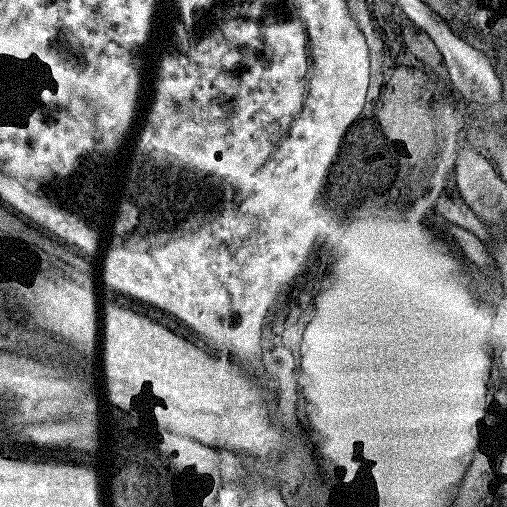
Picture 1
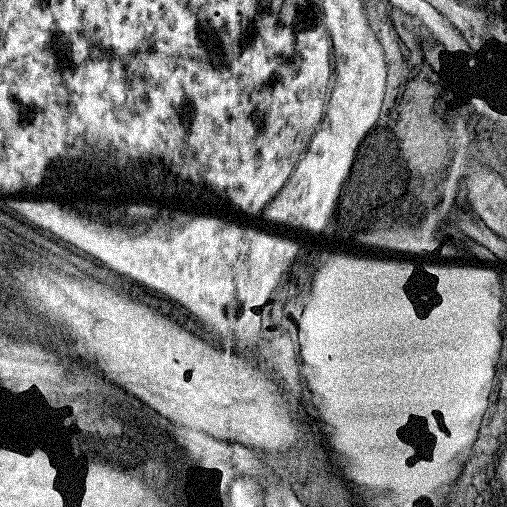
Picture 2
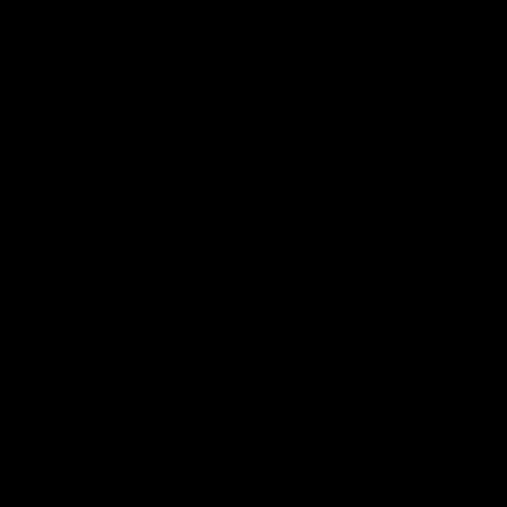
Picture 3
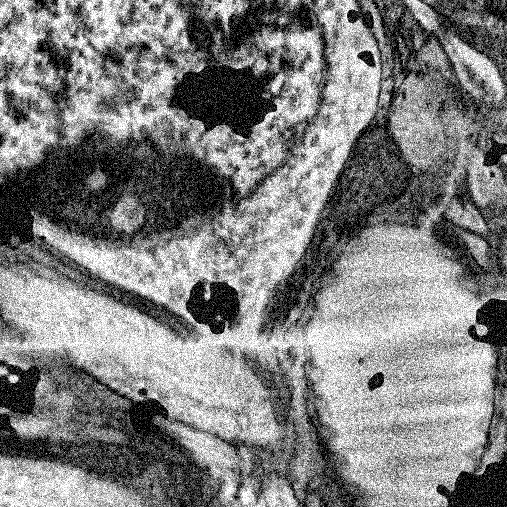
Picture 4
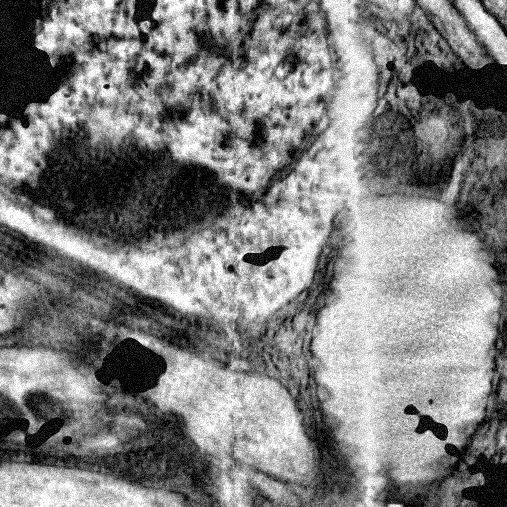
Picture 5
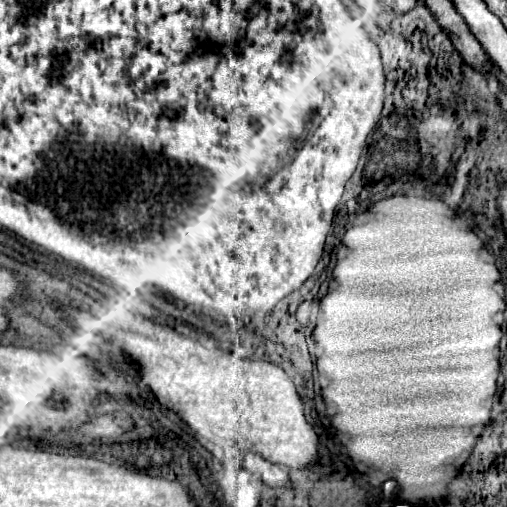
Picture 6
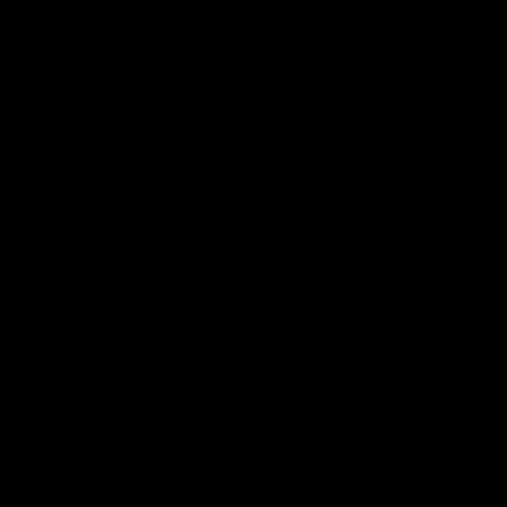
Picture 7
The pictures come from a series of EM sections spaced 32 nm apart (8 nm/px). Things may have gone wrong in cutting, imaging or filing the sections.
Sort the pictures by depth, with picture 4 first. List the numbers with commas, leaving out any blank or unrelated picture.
4, 1, 2, 6, 5

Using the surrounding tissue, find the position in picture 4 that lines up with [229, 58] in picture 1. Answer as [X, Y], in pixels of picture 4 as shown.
[259, 66]

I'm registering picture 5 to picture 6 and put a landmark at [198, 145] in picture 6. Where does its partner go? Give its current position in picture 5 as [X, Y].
[202, 147]

